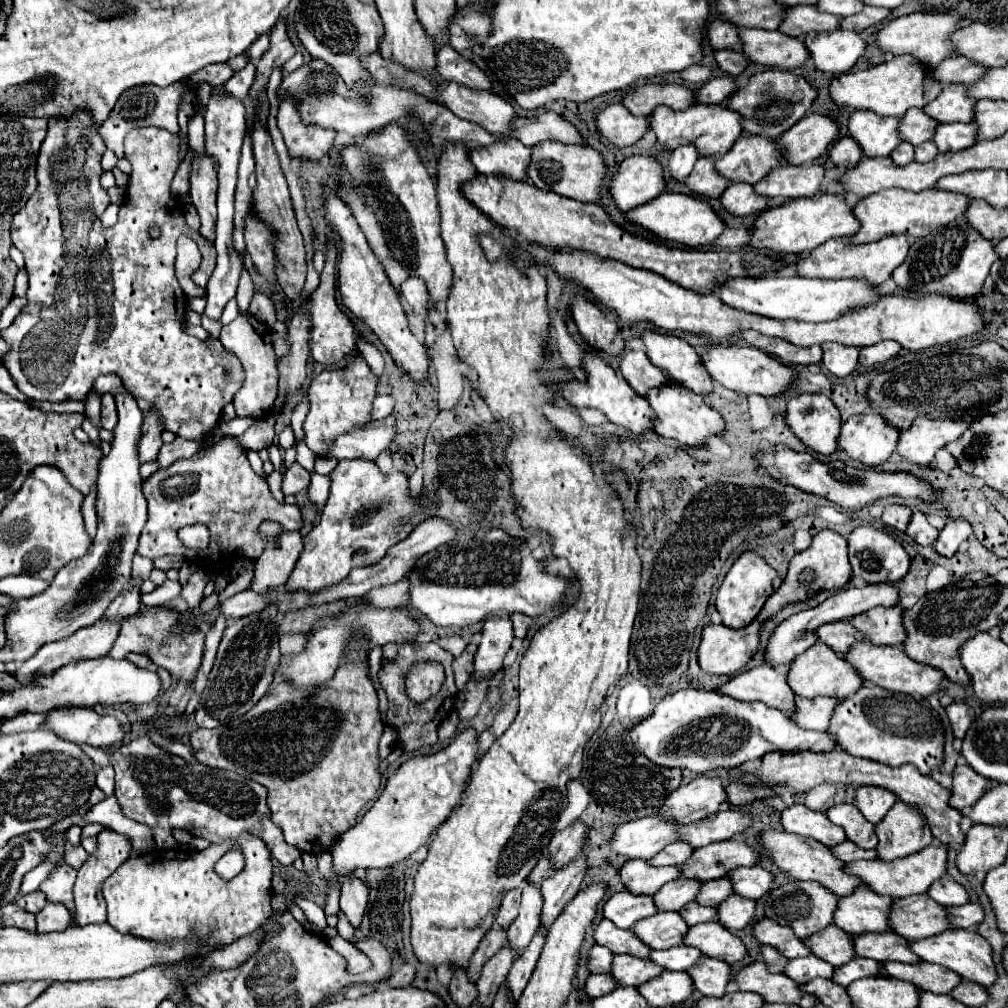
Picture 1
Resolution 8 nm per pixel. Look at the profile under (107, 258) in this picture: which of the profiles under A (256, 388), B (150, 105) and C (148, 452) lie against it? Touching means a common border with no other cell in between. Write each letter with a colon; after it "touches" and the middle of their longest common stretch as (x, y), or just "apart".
A: touches (241, 364)
B: touches (141, 127)
C: touches (158, 418)

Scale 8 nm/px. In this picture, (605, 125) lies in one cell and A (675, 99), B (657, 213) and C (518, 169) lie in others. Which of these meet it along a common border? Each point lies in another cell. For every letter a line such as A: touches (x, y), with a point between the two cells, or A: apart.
A: touches (631, 111)
B: apart
C: apart

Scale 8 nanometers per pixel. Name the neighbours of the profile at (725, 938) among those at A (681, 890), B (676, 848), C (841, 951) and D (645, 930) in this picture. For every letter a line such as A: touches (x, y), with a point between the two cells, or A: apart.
A: apart
B: apart
C: apart
D: touches (686, 934)

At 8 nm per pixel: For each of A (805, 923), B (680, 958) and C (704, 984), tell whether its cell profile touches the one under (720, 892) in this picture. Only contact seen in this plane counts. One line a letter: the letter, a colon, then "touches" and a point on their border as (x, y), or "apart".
A: apart
B: apart
C: apart

